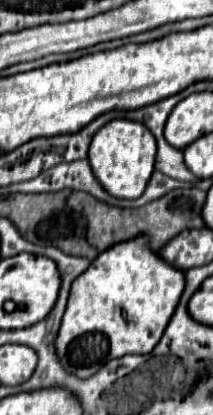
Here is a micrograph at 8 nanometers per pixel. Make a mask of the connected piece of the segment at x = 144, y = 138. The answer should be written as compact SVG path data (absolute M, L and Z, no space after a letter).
M116 118L102 126L90 144L88 150L88 160L94 170L94 176L98 182L114 196L134 200L140 198L142 192L146 190L146 184L154 172L154 160L156 160L156 140L146 130L144 124Z

